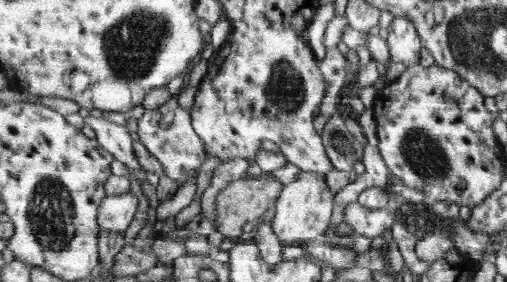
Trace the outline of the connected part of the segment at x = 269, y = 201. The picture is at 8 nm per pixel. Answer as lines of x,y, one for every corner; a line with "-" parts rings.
262,173
258,179
250,178
245,181
230,182
228,187
220,190
216,200
216,219
217,227
223,235
234,243
242,233
242,227
246,223
255,223
256,219
260,219
268,208
276,205
284,184
275,181
270,173

